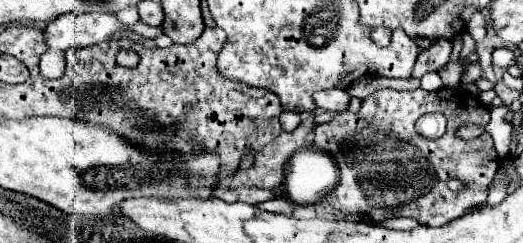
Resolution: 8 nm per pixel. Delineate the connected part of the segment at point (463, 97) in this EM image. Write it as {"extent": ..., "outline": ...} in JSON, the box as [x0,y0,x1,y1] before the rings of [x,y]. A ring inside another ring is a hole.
{"extent":[313,87,499,227],"outline":[[[443,87],[439,91],[393,91],[381,89],[361,101],[361,109],[357,113],[341,111],[329,123],[321,123],[313,129],[313,145],[321,151],[327,151],[339,163],[339,185],[325,199],[339,211],[347,215],[365,213],[373,221],[385,217],[411,217],[421,225],[441,227],[477,205],[485,205],[487,187],[493,181],[499,169],[499,155],[493,147],[493,139],[489,133],[473,141],[461,141],[455,137],[455,129],[465,123],[475,123],[485,127],[489,123],[489,109],[481,103],[479,97],[471,95],[463,87]],[[423,111],[441,111],[447,117],[447,131],[439,139],[425,139],[417,133],[415,121],[423,115]],[[449,179],[459,179],[465,189],[451,191],[447,187]]]}

